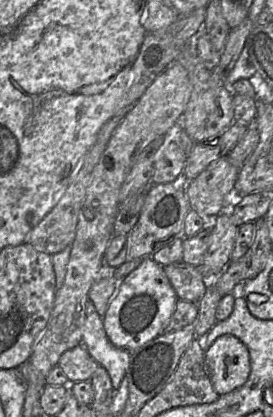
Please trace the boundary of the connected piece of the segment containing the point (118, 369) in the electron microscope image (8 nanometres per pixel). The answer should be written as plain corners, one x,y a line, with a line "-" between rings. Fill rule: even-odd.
85,304
82,345
97,364
108,372
114,390
118,390
125,378
130,360
130,351
113,345
104,329
103,318
94,304

